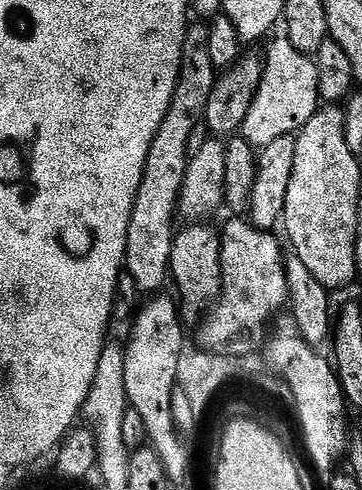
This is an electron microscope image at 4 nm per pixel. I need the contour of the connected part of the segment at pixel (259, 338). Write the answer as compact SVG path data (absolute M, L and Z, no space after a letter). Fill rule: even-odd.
M248 220L231 221L221 231L221 265L224 285L221 295L209 312L206 319L200 324L198 343L204 350L217 355L231 356L234 359L257 354L264 346L269 321L273 315L288 304L289 286L286 283L286 262L281 251L280 243L272 232L261 231Z

